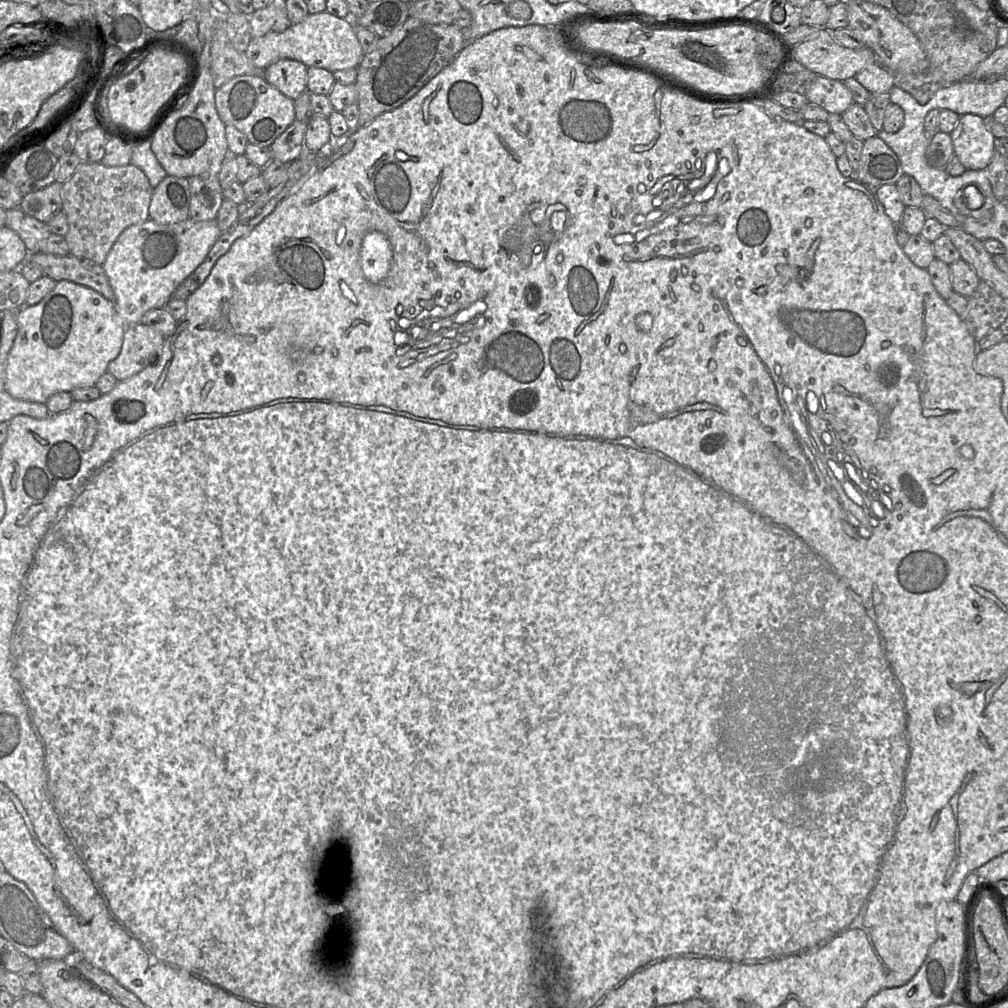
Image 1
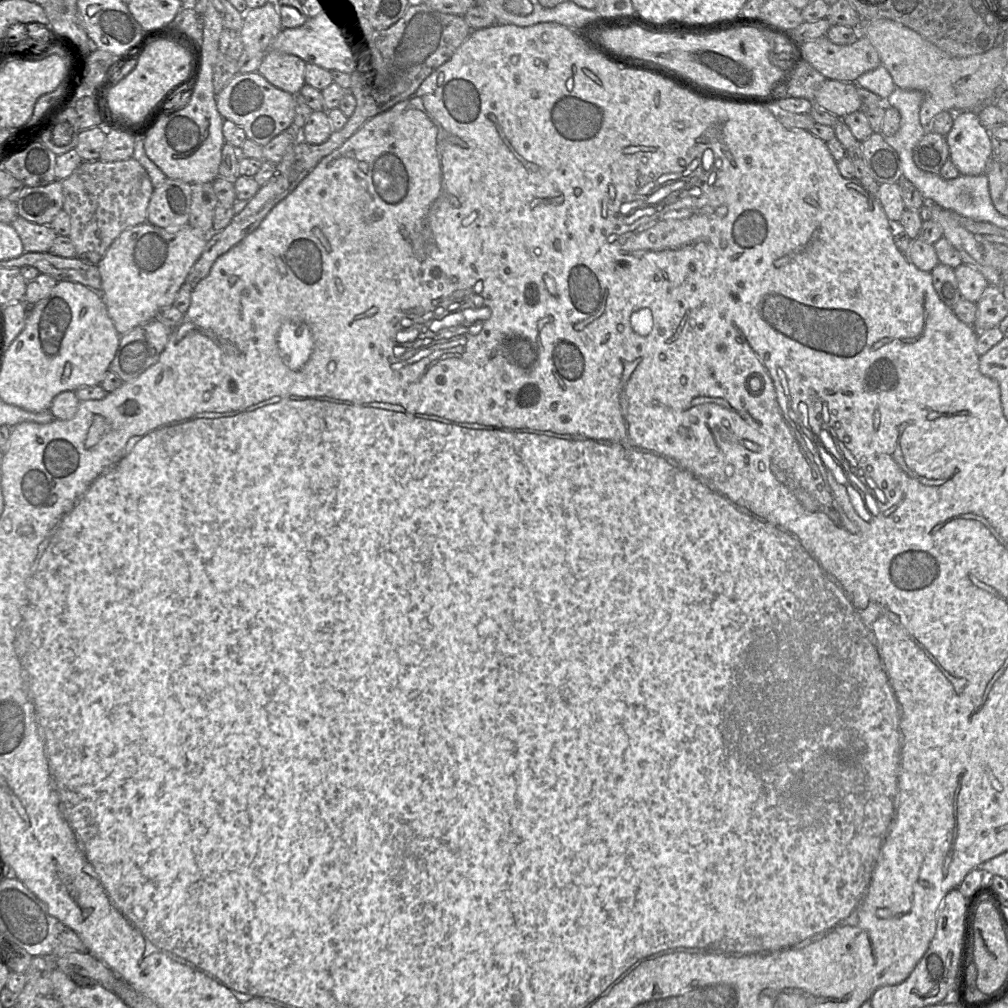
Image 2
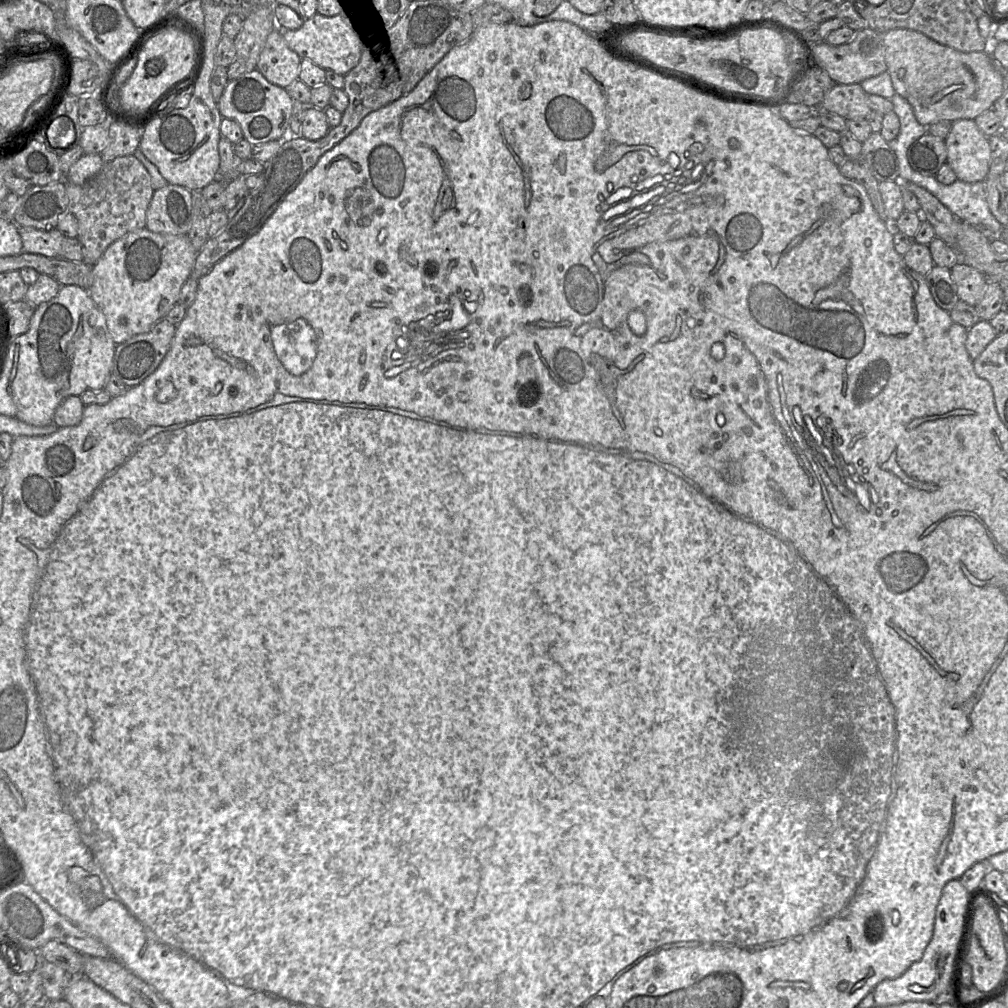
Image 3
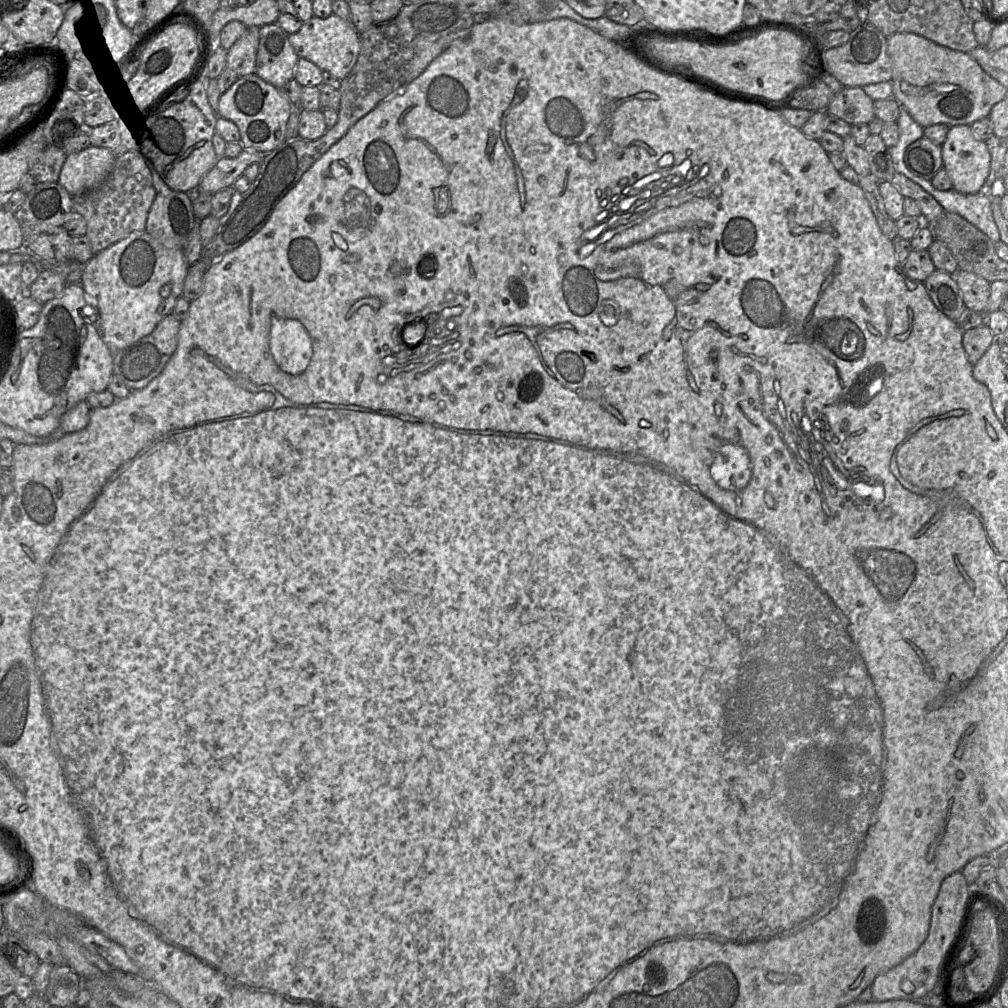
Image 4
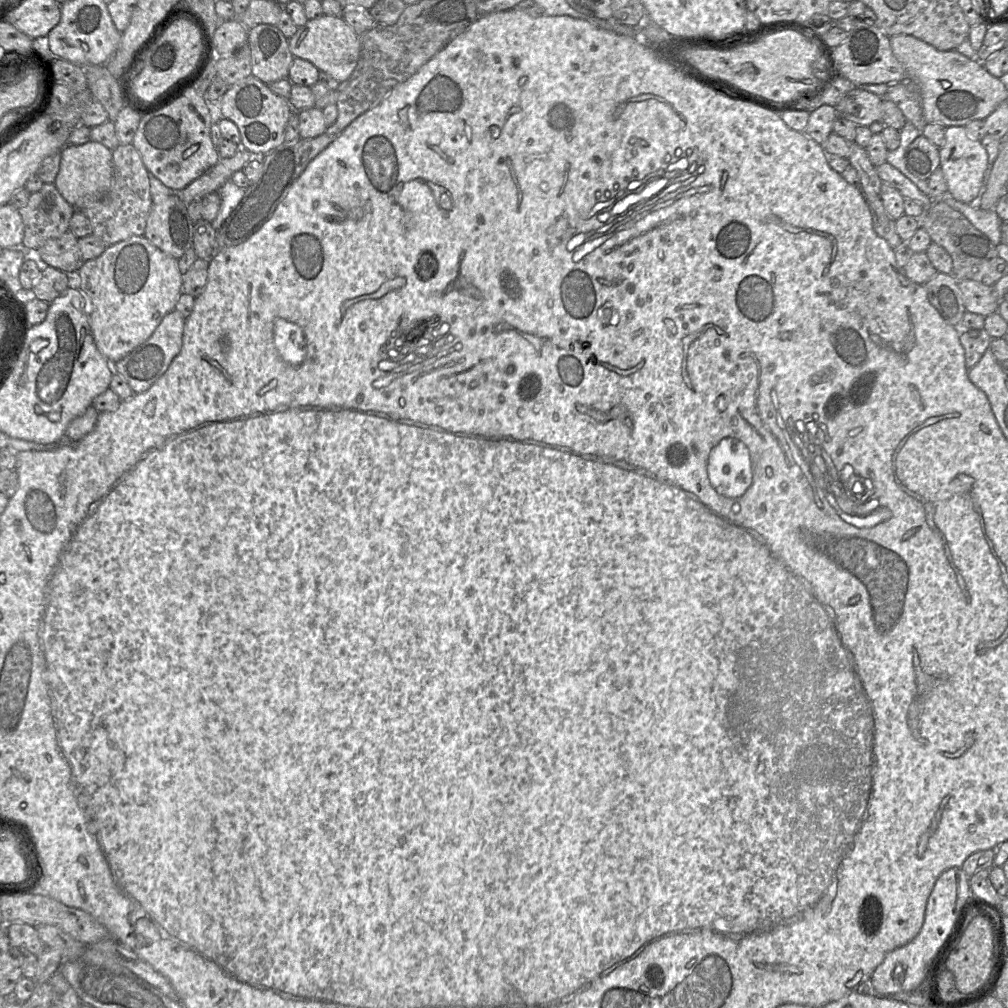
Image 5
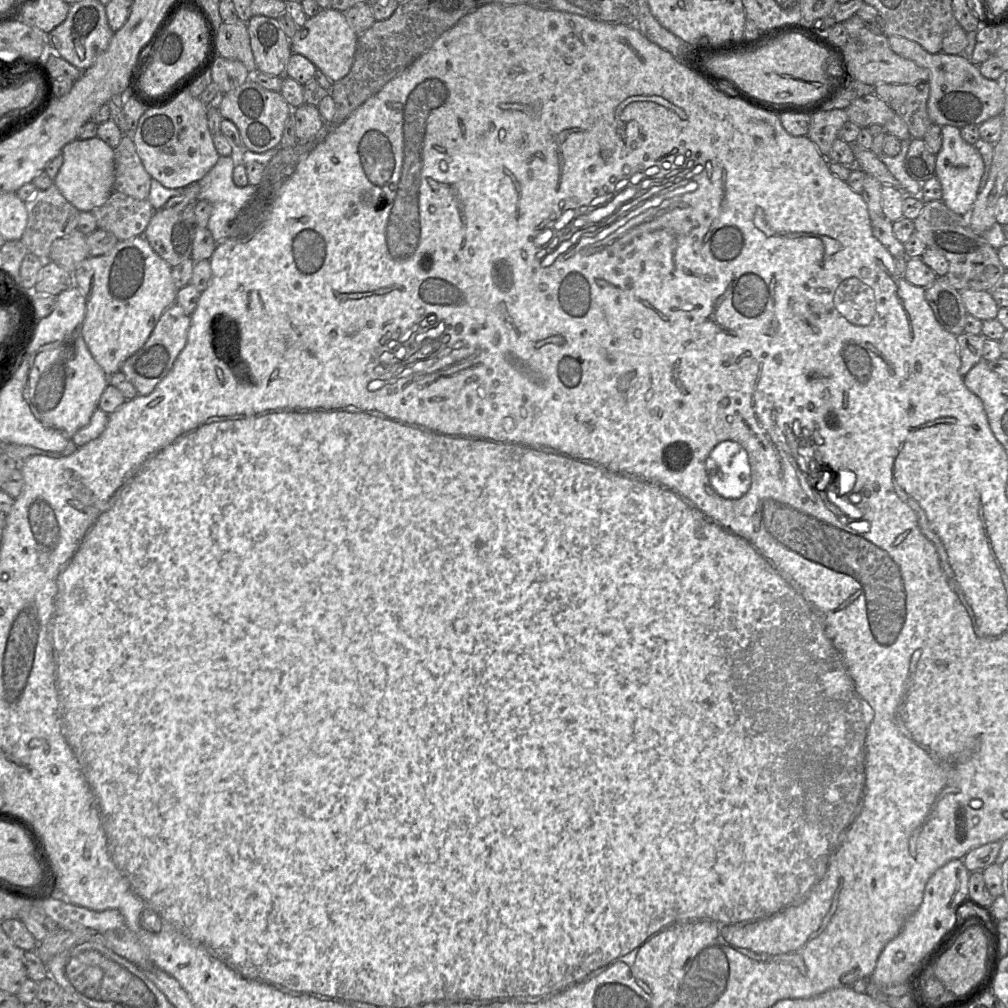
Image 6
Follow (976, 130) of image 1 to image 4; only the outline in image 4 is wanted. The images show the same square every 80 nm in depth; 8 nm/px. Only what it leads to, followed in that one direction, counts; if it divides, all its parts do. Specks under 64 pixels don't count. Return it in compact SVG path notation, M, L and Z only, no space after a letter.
M969 125L949 127L941 150L953 190L975 194L986 189L991 155L986 143L975 138Z

